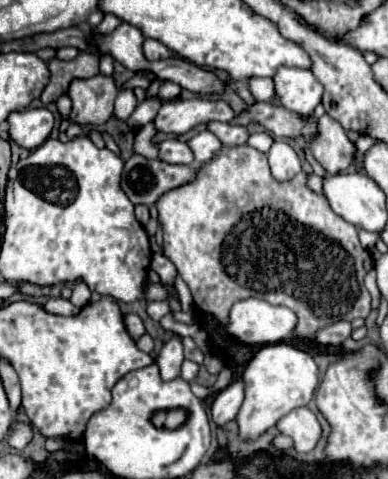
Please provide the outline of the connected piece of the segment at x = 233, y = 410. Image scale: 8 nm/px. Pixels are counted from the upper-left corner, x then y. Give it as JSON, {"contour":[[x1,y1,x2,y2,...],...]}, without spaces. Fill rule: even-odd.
{"contour":[[238,377,226,389,222,389,216,401,212,403,212,421,216,425,226,425,238,415,242,401,244,401,244,383,242,377]]}

